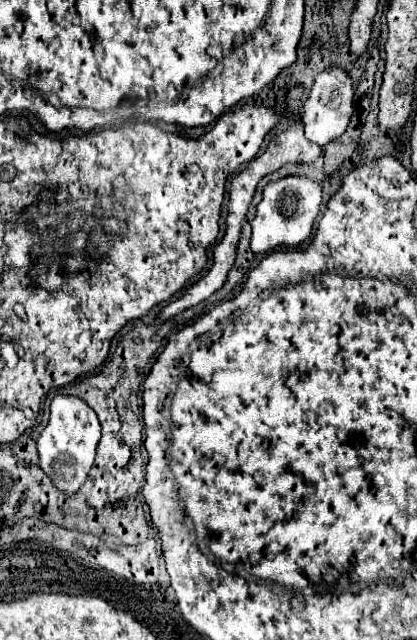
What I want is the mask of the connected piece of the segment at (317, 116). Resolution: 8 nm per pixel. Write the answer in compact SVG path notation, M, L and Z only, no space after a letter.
M326 67L318 77L316 77L316 83L310 91L310 97L304 105L304 131L306 131L306 139L320 145L322 149L332 143L334 139L338 139L348 123L350 123L350 117L352 117L352 81L350 77L338 69L338 67Z

